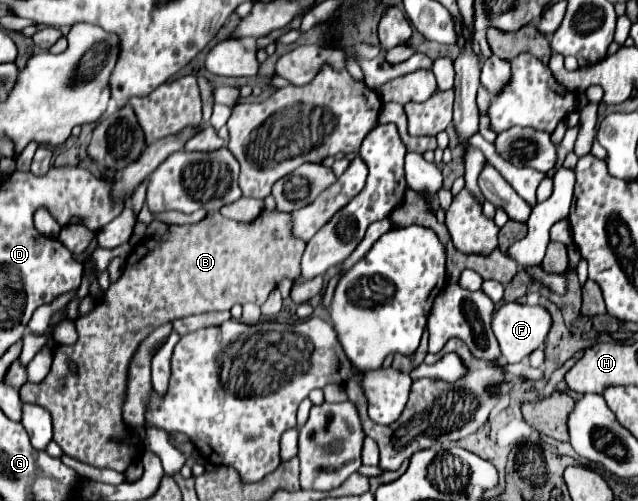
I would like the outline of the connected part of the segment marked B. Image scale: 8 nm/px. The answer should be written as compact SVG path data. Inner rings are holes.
M240 198L224 206L220 212L208 212L204 222L192 226L170 226L168 236L162 242L144 238L136 250L128 256L120 280L112 282L106 290L106 298L98 306L76 320L78 340L72 346L58 345L53 352L53 361L48 376L38 384L24 384L20 388L20 398L36 402L50 410L54 426L54 442L64 454L86 462L96 468L110 468L124 472L134 460L140 458L142 450L122 444L120 438L128 432L120 414L120 398L124 398L128 362L134 356L138 344L160 324L174 322L176 318L202 314L208 310L230 310L234 304L264 304L268 294L276 288L282 278L296 280L300 276L300 254L304 252L304 242L290 234L290 214L280 210L264 210L264 200ZM68 361L74 361L78 372L72 374Z

